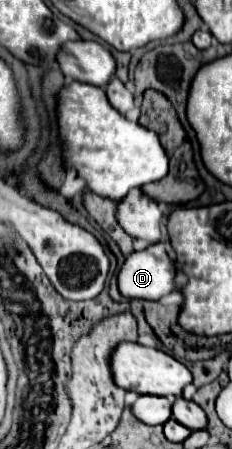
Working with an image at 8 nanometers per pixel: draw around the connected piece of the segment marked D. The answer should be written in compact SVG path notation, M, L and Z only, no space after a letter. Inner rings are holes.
M163 243L131 253L119 271L119 291L129 299L159 301L175 289L175 265Z

